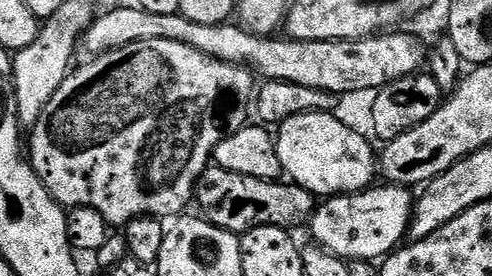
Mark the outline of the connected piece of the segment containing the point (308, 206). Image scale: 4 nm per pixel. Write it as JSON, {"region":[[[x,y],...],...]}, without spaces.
{"region":[[[212,164],[196,181],[194,202],[195,205],[200,205],[199,213],[209,222],[234,235],[242,236],[246,231],[259,226],[277,226],[289,232],[295,231],[295,226],[307,227],[316,211],[318,198],[301,186],[289,184],[284,180],[267,182]]]}

